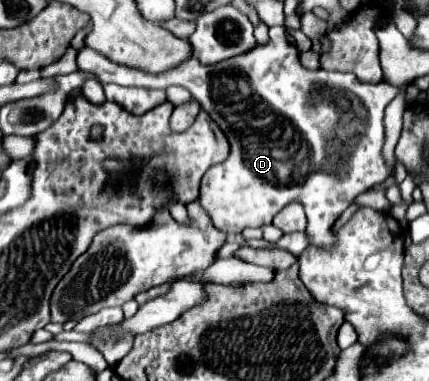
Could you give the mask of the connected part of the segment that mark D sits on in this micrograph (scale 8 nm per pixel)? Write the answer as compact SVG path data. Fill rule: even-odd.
M281 25L269 29L269 43L255 45L253 51L247 51L245 55L235 55L233 59L225 59L215 65L203 65L193 57L181 63L181 67L175 67L173 71L165 71L163 75L151 75L133 67L117 65L87 47L77 51L77 65L81 71L93 73L103 85L117 83L125 87L147 89L167 89L171 85L185 87L203 107L203 111L207 111L209 117L221 127L231 145L229 159L225 159L225 163L213 165L201 179L201 205L205 207L213 225L219 231L241 233L245 227L267 225L287 203L301 201L307 215L307 233L311 239L309 245L329 247L335 239L333 223L337 221L337 217L351 205L351 201L359 193L371 189L375 183L383 183L393 173L393 169L389 167L389 163L385 163L383 157L383 111L397 95L397 87L385 81L359 81L353 73L305 69L299 61L299 54L297 47L287 41L285 27ZM335 93L339 93L341 99L351 101L351 125L341 121L343 107L337 105ZM339 125L343 125L341 135L337 133Z

